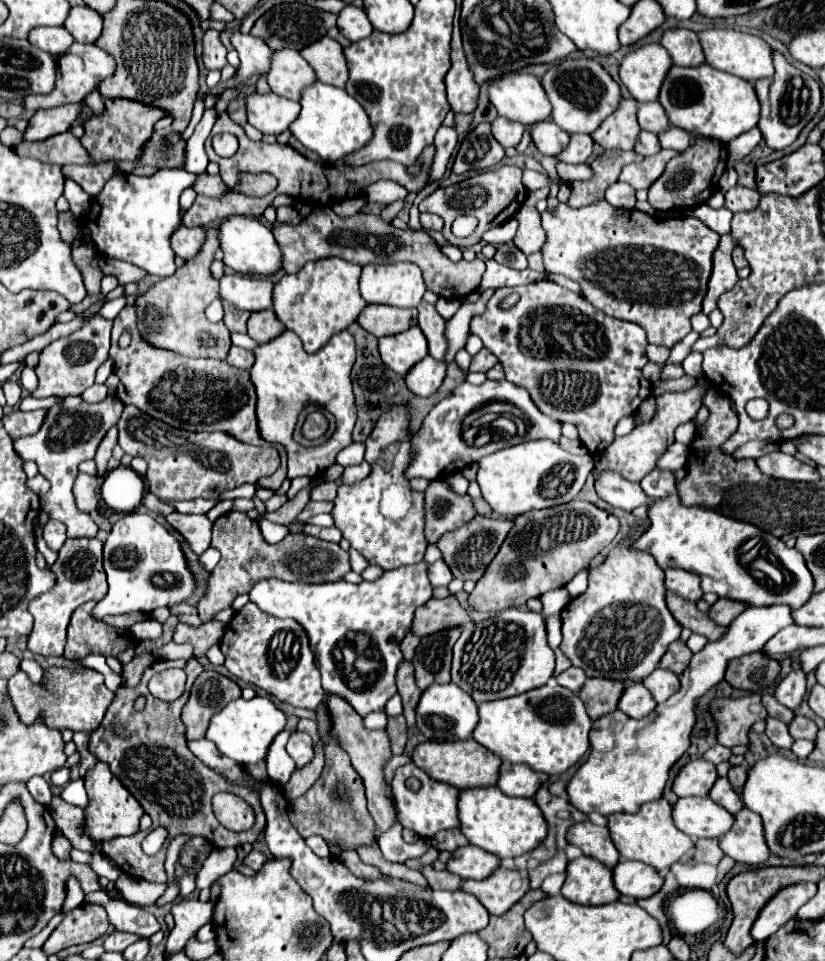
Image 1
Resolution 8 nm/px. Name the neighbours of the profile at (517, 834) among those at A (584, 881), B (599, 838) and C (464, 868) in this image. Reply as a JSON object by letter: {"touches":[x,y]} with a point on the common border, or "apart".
{"A":"apart","B":"apart","C":{"touches":[485,850]}}

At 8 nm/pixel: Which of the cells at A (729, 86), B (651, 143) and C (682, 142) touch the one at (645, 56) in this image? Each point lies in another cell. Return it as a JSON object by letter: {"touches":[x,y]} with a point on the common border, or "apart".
{"A":{"touches":[663,81]},"B":"apart","C":"apart"}

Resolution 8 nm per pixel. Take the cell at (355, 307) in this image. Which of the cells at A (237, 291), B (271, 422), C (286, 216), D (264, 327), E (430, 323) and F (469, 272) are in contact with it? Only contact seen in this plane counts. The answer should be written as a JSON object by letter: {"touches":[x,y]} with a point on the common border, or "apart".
{"A":{"touches":[271,297]},"B":{"touches":[320,347]},"C":"apart","D":{"touches":[278,319]},"E":"apart","F":{"touches":[322,259]}}

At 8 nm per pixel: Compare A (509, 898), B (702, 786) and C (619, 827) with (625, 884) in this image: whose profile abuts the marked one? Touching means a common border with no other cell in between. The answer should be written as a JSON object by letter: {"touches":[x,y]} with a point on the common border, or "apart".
{"A":"apart","B":"apart","C":{"touches":[644,863]}}

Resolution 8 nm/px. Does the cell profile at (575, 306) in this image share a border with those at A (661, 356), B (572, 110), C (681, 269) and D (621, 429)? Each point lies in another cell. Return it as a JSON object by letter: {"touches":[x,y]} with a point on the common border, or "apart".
{"A":{"touches":[646,352]},"B":"apart","C":{"touches":[617,317]},"D":{"touches":[618,421]}}

